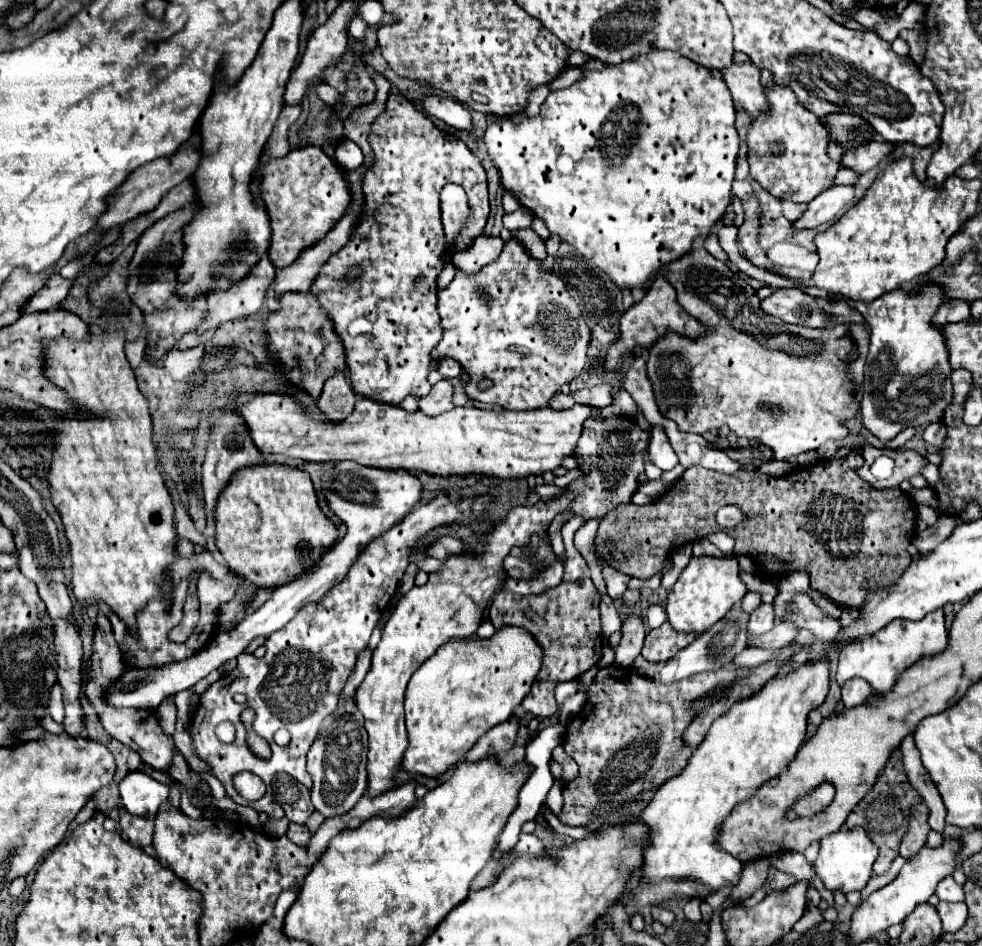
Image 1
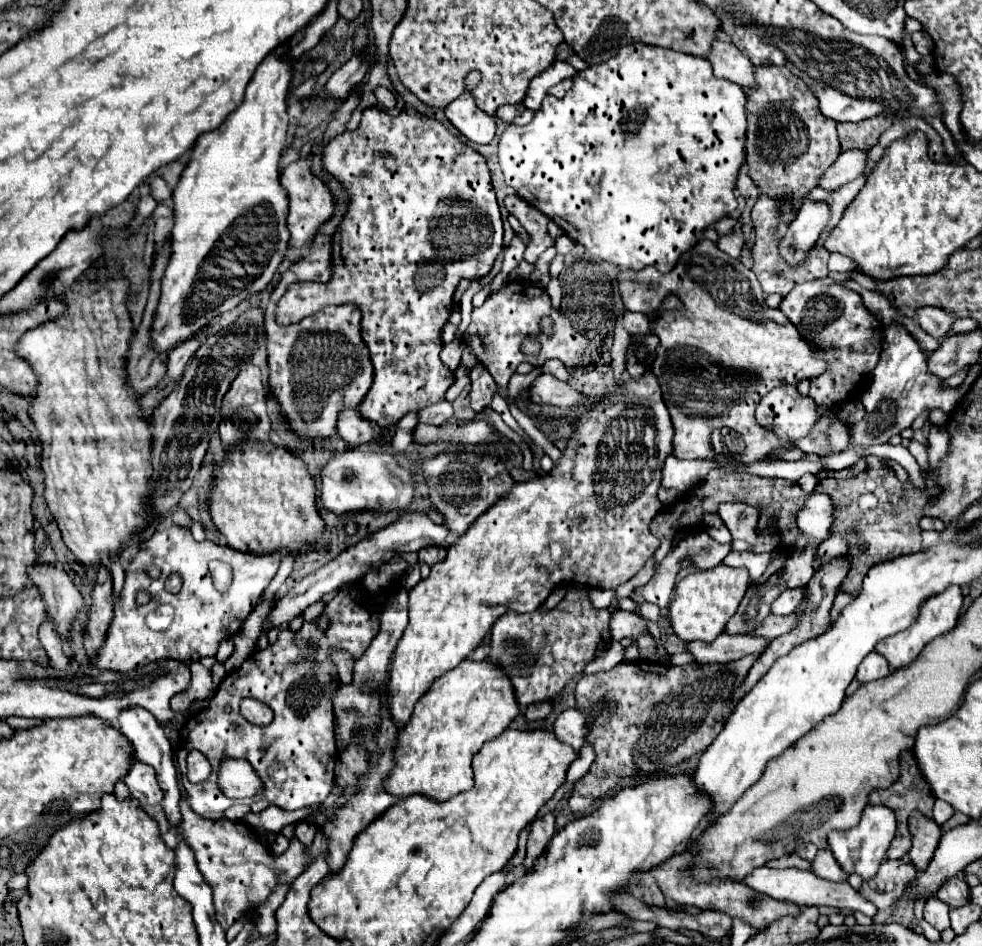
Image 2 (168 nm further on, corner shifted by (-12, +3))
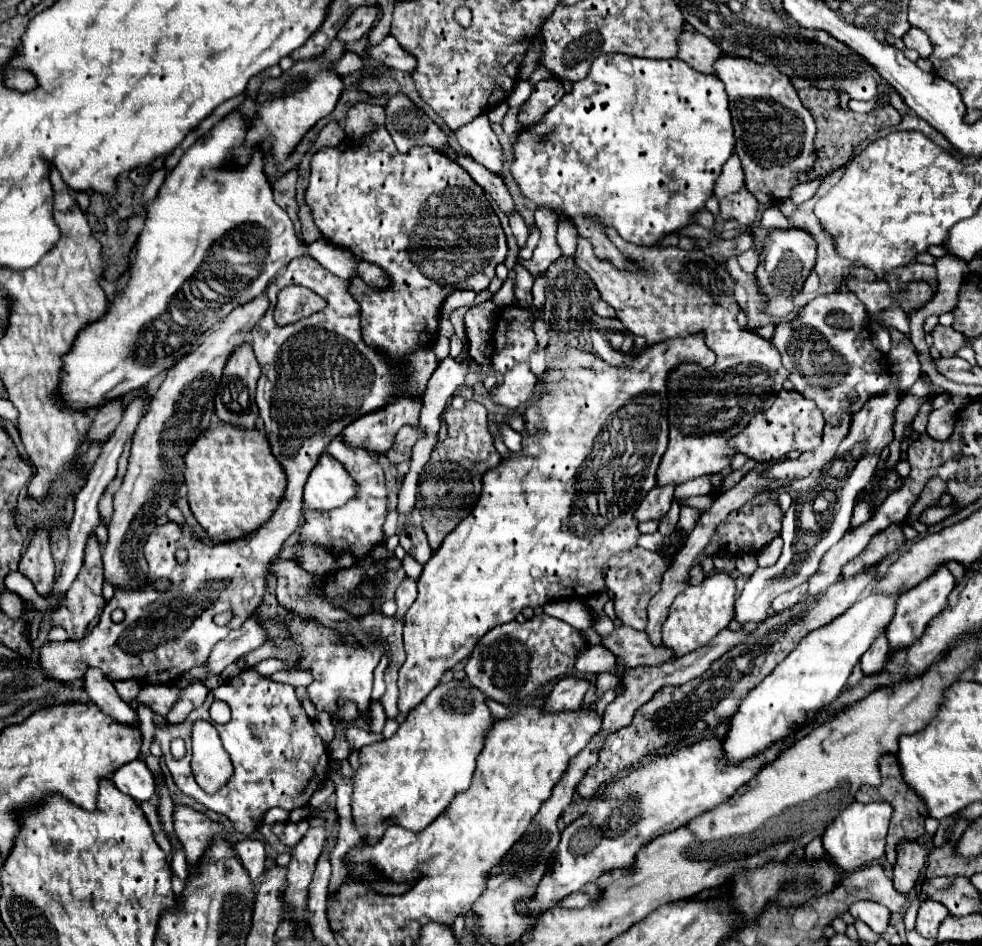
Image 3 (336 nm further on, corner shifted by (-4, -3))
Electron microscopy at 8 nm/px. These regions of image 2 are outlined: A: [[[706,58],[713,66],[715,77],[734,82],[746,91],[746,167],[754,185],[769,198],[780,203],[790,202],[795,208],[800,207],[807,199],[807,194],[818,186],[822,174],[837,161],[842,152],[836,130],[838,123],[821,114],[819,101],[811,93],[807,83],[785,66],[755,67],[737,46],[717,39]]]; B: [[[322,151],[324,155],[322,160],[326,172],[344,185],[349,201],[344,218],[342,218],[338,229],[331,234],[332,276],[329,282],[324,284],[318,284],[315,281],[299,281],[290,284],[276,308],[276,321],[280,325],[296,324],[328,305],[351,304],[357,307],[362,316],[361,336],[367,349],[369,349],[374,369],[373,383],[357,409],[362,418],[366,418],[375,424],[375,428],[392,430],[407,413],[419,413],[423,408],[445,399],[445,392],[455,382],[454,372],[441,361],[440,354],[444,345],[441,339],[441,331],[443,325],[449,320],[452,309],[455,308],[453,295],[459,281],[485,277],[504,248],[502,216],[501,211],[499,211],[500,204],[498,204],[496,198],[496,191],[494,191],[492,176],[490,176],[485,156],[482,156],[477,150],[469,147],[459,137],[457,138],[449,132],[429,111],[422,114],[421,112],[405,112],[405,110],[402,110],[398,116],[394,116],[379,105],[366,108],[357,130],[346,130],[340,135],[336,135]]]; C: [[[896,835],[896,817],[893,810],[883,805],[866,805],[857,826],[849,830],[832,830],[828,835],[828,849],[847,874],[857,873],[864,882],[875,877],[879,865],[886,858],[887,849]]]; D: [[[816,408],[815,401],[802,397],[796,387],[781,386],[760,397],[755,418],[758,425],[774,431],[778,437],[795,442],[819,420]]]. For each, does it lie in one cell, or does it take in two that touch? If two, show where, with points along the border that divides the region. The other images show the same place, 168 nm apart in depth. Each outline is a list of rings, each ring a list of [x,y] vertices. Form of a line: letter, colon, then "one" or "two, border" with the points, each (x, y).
A: two, border (755, 67), (755, 84), (746, 91)
B: one
C: one
D: one

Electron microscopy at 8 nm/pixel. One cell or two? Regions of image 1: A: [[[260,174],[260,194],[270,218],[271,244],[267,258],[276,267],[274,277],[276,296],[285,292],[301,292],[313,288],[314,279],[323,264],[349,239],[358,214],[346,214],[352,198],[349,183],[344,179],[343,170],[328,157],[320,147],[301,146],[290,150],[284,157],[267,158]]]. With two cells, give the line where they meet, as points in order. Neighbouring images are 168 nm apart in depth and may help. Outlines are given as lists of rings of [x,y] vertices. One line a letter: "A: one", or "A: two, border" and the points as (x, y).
A: two, border (345, 214), (323, 236), (307, 246), (290, 264), (276, 269)

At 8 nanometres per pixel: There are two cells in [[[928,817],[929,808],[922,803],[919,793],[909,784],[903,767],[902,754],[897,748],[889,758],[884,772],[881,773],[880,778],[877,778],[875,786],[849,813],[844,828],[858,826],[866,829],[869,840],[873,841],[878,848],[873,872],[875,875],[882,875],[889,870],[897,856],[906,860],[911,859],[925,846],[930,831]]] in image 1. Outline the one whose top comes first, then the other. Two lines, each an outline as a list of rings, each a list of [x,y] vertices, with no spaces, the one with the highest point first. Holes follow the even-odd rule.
[[[897,748],[889,758],[884,772],[881,773],[880,778],[877,778],[875,786],[866,793],[860,803],[855,805],[844,824],[844,828],[863,827],[867,831],[869,840],[877,845],[878,856],[875,864],[873,864],[875,875],[886,873],[891,867],[892,861],[899,856],[901,840],[907,833],[909,809],[918,803],[922,803],[921,796],[909,784],[903,767],[902,754]]]
[[[923,803],[913,805],[909,809],[909,822],[899,846],[899,856],[908,860],[927,843],[927,835],[930,831],[928,822],[929,808]]]

